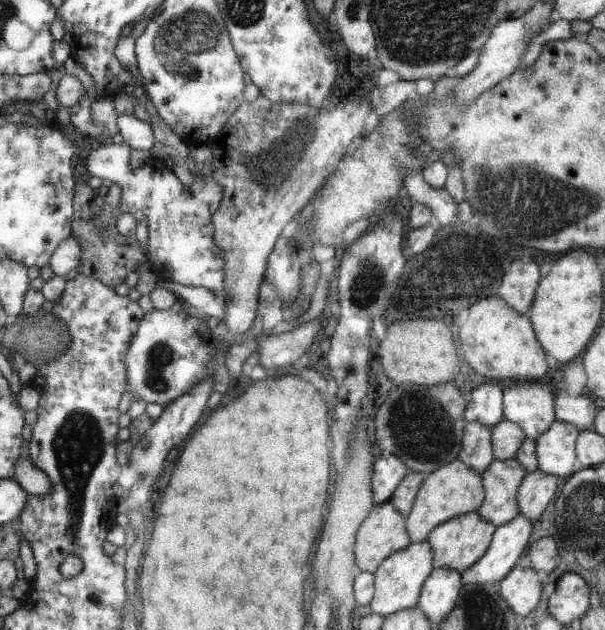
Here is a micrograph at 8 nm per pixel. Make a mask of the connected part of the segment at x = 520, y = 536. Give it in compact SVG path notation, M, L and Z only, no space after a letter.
M522 514L498 526L485 555L460 574L461 585L482 586L502 580L516 567L516 561L526 553L532 529L533 523Z

